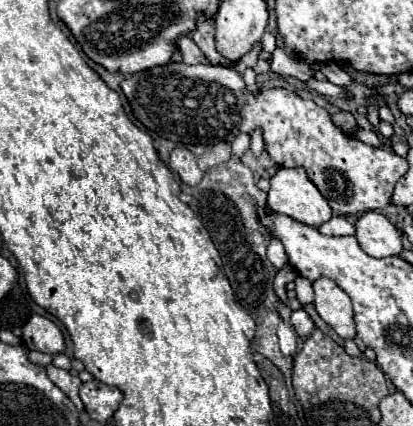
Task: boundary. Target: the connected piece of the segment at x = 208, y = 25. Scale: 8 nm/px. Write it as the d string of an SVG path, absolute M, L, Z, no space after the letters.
M200 18L198 28L190 34L192 40L198 44L198 48L206 54L208 62L212 64L224 64L224 66L232 66L232 62L228 62L226 58L220 58L216 46L214 46L214 20L204 20Z

